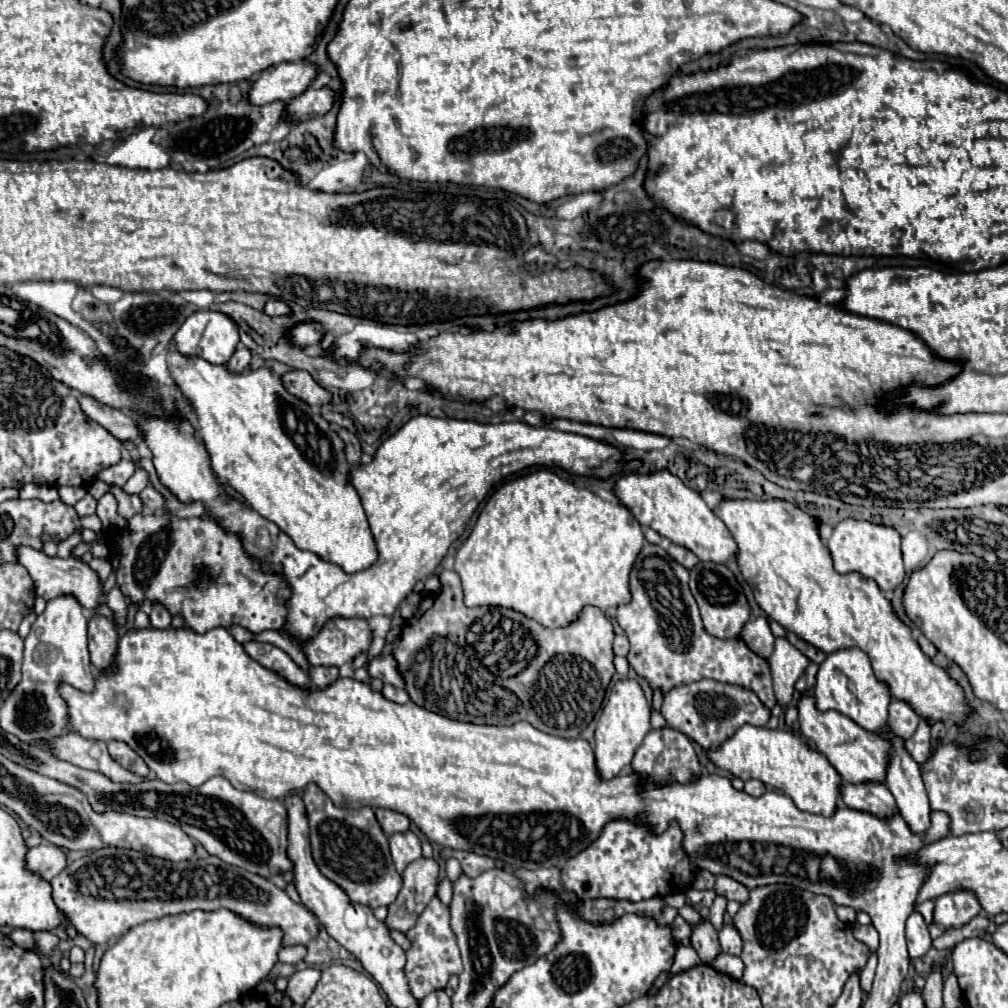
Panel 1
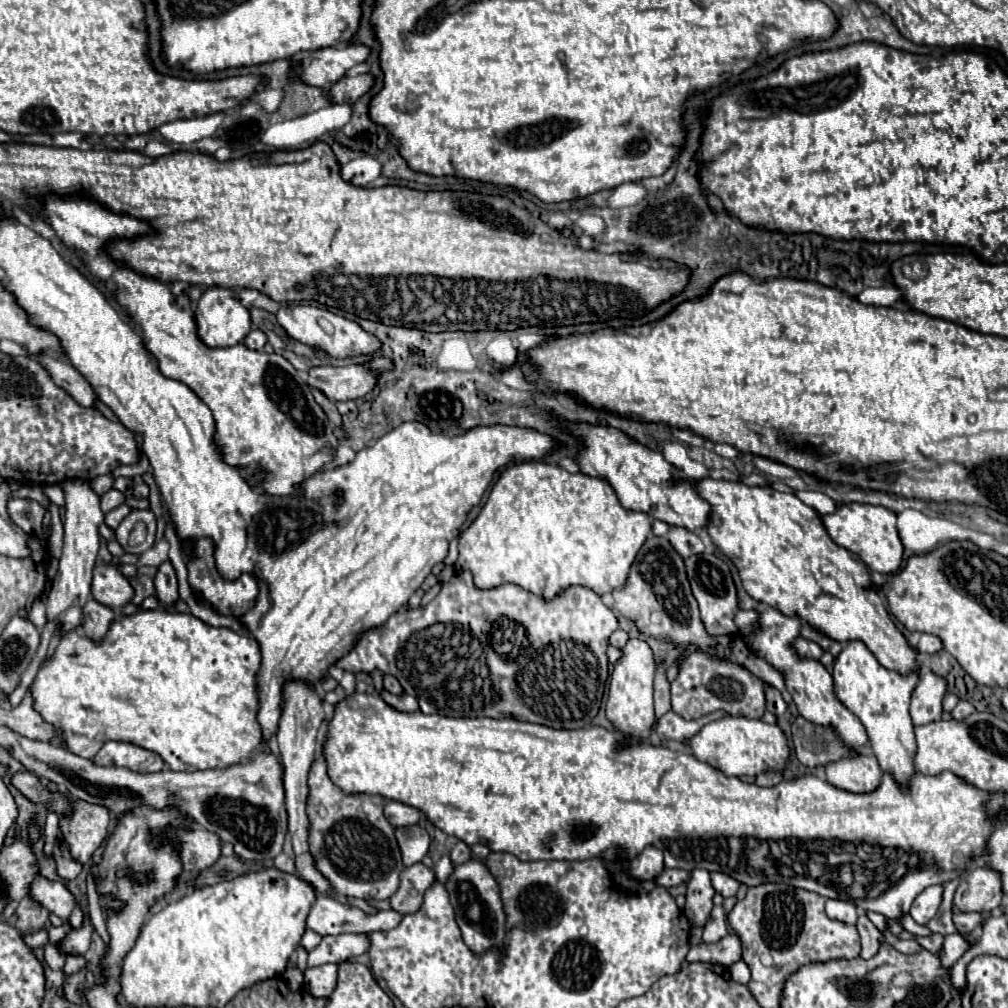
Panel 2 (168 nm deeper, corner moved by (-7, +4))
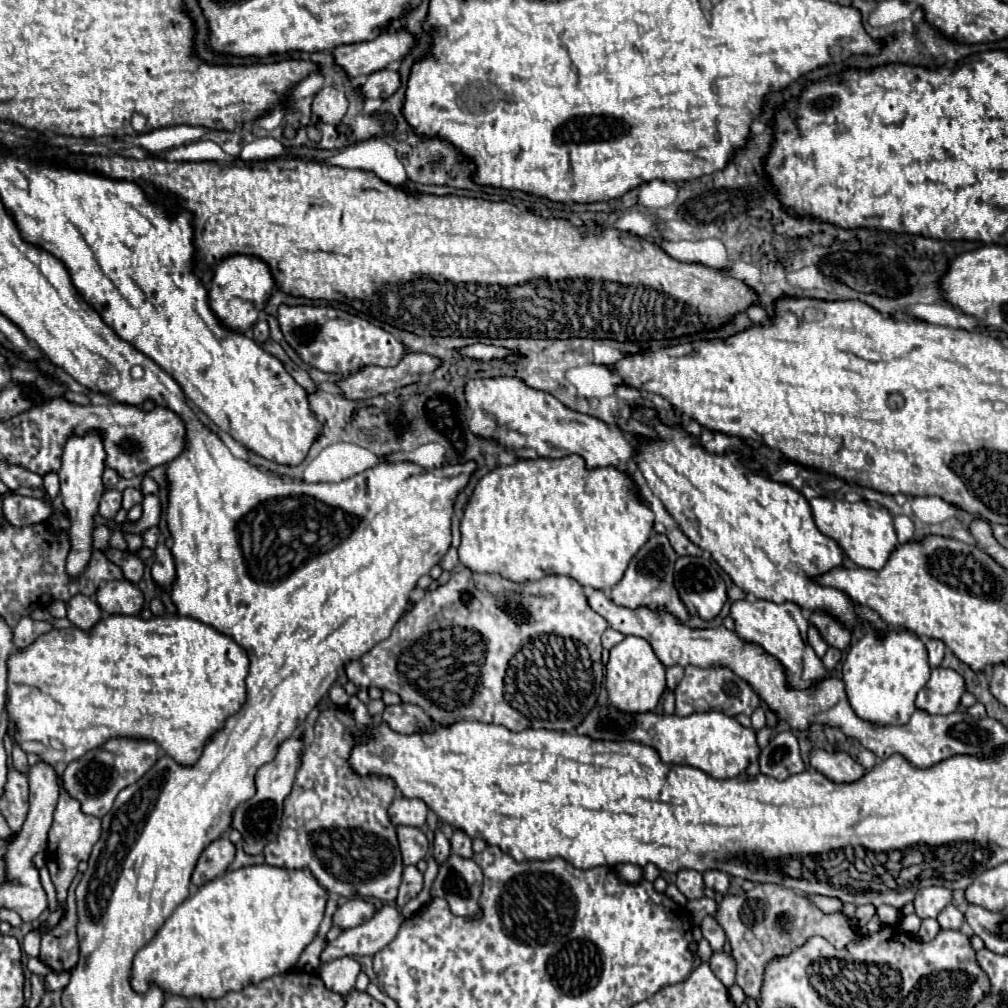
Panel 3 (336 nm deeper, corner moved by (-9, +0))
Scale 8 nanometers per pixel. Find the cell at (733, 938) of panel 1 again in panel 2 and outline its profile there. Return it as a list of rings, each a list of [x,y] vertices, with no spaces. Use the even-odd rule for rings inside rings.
[[[731,933],[717,943],[699,943],[691,945],[687,961],[701,961],[701,963],[717,963],[723,967],[731,967],[735,961],[741,959],[741,941]]]

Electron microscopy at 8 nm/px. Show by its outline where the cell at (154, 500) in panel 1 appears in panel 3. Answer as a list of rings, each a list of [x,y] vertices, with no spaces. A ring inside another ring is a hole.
[[[125,489],[123,491],[123,509],[131,509],[133,505],[141,503],[143,501],[143,493],[139,489]]]

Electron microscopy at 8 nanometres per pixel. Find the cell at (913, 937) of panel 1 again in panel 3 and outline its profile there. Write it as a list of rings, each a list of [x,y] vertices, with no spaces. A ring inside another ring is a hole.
[[[927,887],[917,893],[913,905],[919,919],[937,919],[937,915],[951,903],[951,891],[945,887]]]

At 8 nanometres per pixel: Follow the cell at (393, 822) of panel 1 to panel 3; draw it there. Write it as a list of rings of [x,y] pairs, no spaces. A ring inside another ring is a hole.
[[[397,797],[389,807],[389,817],[395,827],[399,827],[399,825],[423,827],[427,813],[429,813],[429,809],[421,799]]]

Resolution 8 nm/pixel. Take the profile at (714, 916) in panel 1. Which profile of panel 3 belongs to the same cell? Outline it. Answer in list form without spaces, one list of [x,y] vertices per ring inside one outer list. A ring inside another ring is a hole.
[[[707,915],[701,923],[701,931],[703,931],[703,937],[709,941],[711,949],[713,951],[721,951],[723,949],[723,943],[725,943],[725,931],[723,927],[717,923],[717,919],[713,915]]]

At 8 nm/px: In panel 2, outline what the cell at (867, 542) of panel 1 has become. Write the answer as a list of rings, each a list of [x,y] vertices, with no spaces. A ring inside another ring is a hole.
[[[845,503],[841,505],[835,513],[831,515],[823,515],[821,517],[825,529],[829,531],[831,539],[849,549],[851,553],[859,555],[861,561],[879,573],[895,573],[901,567],[903,561],[903,547],[901,547],[901,539],[897,535],[897,515],[885,507],[879,505],[861,505],[861,503]]]

